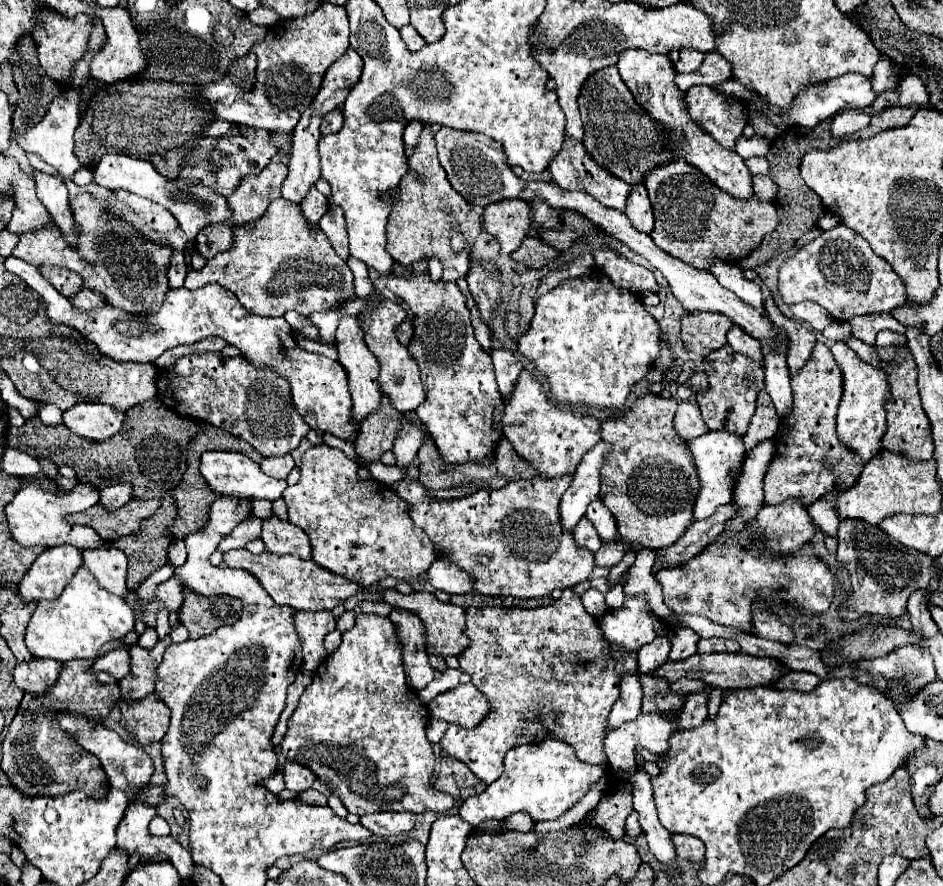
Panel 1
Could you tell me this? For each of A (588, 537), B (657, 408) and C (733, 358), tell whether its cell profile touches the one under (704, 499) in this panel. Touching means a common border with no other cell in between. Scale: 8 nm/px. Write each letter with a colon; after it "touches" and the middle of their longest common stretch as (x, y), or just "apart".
A: apart
B: touches (697, 475)
C: touches (727, 431)

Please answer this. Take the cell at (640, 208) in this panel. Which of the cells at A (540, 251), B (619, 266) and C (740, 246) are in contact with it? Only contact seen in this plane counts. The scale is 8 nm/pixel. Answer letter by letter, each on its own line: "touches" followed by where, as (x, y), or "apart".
A: apart
B: apart
C: touches (651, 206)

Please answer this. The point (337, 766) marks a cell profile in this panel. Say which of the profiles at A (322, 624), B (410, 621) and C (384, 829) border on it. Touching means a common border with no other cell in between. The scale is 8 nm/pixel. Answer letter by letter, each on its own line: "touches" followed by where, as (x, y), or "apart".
A: touches (321, 662)
B: touches (402, 654)
C: touches (390, 810)

